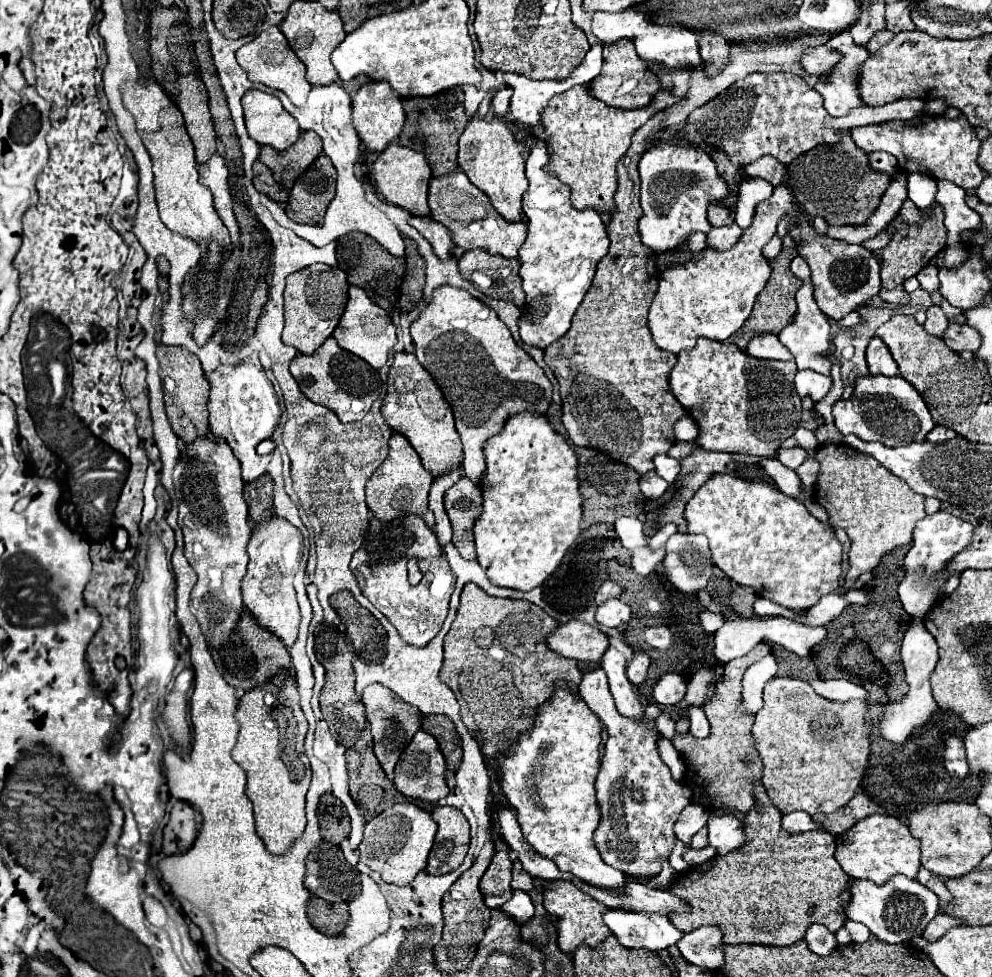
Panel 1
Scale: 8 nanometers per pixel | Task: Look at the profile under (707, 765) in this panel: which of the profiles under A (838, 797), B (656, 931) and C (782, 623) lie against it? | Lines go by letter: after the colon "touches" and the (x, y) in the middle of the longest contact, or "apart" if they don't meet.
A: touches (755, 747)
B: apart
C: touches (744, 653)

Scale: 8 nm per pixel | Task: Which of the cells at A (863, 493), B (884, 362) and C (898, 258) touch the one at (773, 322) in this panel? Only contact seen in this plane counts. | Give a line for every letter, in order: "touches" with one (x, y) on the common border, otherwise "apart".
A: apart
B: apart
C: apart

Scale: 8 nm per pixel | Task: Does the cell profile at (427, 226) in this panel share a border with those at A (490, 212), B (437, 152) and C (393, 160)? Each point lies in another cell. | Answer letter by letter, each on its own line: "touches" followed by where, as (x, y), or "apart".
A: touches (447, 229)
B: apart
C: touches (420, 215)

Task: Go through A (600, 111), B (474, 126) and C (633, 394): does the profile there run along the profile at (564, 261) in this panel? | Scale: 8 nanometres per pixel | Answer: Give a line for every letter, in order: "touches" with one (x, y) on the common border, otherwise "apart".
A: touches (564, 183)
B: touches (526, 178)
C: touches (586, 291)

